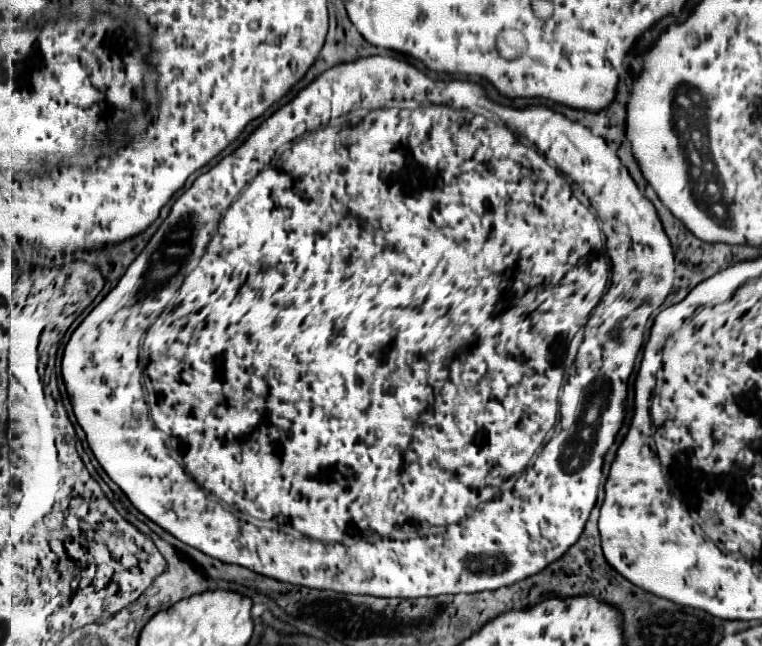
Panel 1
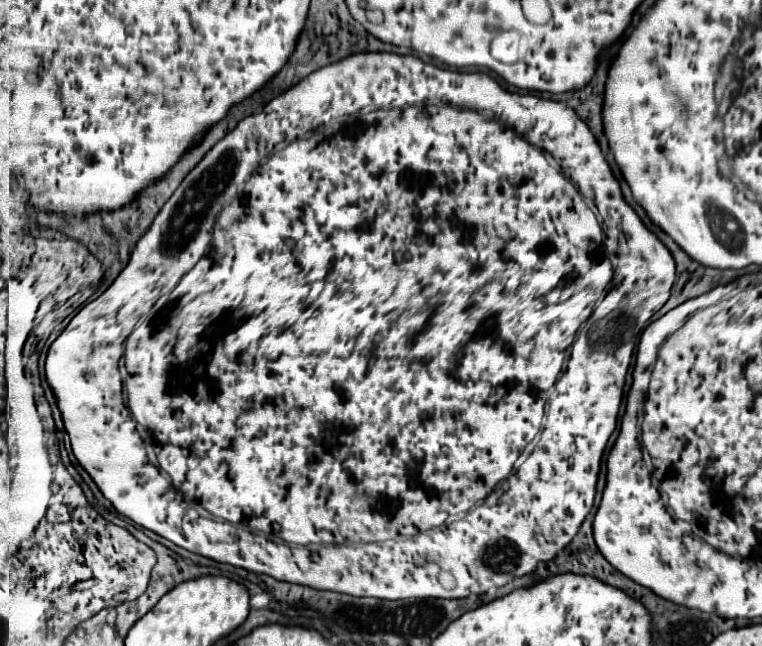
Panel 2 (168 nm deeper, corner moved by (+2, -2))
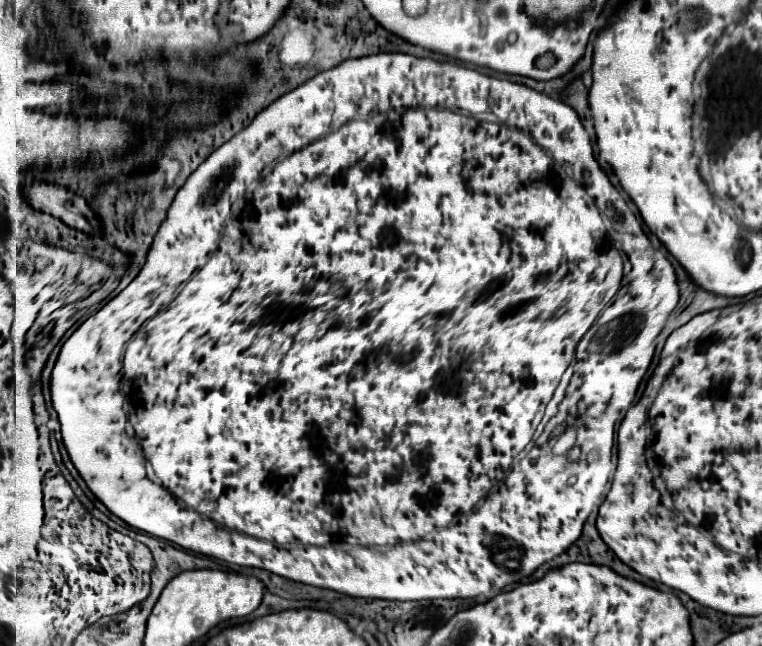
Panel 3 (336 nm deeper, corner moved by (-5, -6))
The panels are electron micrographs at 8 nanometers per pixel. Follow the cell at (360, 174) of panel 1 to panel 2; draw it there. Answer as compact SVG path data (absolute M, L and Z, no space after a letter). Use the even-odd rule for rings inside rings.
M364 51L364 52L363 52L363 54L353 54L353 56L347 56L347 58L343 58L343 60L339 60L339 62L335 62L335 64L329 64L329 66L325 66L325 68L319 68L319 70L317 70L317 72L313 72L313 74L309 74L309 76L307 76L307 78L303 78L303 82L301 82L301 84L297 84L297 86L293 86L293 88L289 88L289 90L287 90L287 92L283 92L283 94L281 94L281 96L279 96L279 98L275 98L275 100L271 100L271 102L269 102L269 104L267 104L267 106L265 106L265 108L263 108L263 110L261 110L261 112L259 112L259 114L253 114L253 116L247 116L247 118L245 118L245 120L241 120L241 122L239 122L239 124L237 124L237 128L235 128L235 130L233 130L233 132L229 132L229 134L227 134L227 136L225 136L225 138L223 138L223 140L221 140L221 142L217 142L217 144L215 144L215 146L213 146L213 148L211 148L211 150L209 150L209 152L207 152L207 156L205 156L205 158L203 158L203 160L201 160L201 162L199 162L199 164L197 164L197 166L195 166L195 168L193 168L193 170L191 170L191 172L189 172L189 174L187 174L187 176L185 176L185 180L183 180L183 182L181 182L181 186L179 186L179 188L177 188L177 190L175 190L175 194L173 194L173 196L171 196L171 198L169 198L169 202L165 202L165 206L163 206L163 208L161 208L161 214L157 214L157 218L155 218L155 222L153 222L153 228L151 228L151 230L147 230L147 234L145 234L145 238L141 238L141 240L139 240L139 242L137 242L137 246L135 246L135 250L133 250L133 254L131 254L131 258L129 258L129 264L127 264L127 266L125 266L125 268L123 268L123 272L121 272L121 274L119 274L119 276L117 276L117 278L115 278L115 282L113 282L113 284L111 284L111 286L109 286L109 288L107 288L107 290L105 290L105 292L103 292L103 294L101 294L101 296L99 296L99 298L97 298L97 300L93 300L93 302L89 302L89 304L87 304L87 306L85 306L85 308L83 308L83 310L81 310L81 312L79 312L79 314L77 314L77 316L75 316L75 318L73 318L73 320L71 320L71 322L69 322L69 324L67 324L67 328L65 328L65 330L63 330L63 332L61 332L61 334L59 334L59 338L57 338L57 340L55 340L55 342L53 342L53 344L51 344L51 348L49 348L49 354L47 354L47 362L45 362L45 372L47 372L47 382L49 382L49 386L51 386L51 388L53 388L53 394L55 394L55 398L57 398L57 404L59 404L59 410L61 410L61 416L63 416L63 424L65 424L65 430L67 430L67 432L69 432L69 436L71 436L71 448L73 448L73 454L75 454L75 456L77 456L77 460L79 460L79 462L81 462L81 466L83 466L83 468L85 468L85 470L87 470L87 472L89 472L89 474L91 474L91 478L93 478L93 480L95 480L95 484L97 484L97 486L99 486L99 490L101 490L101 492L103 492L103 494L105 494L105 498L107 498L107 500L109 500L109 502L111 502L111 504L113 504L113 506L115 506L115 508L117 508L117 512L119 512L119 514L123 514L123 516L127 516L127 518L131 518L131 520L133 520L133 522L135 522L135 524L139 524L139 526L143 526L143 528L147 528L147 530L151 530L151 532L155 532L155 534L159 534L159 536L163 536L163 538L167 538L167 540L171 540L171 542L173 542L173 544L177 544L177 546L181 546L181 548L185 548L185 550L189 550L189 552L195 552L195 554L201 554L201 556L205 556L205 558L211 558L211 560L215 560L215 562L225 562L225 564L231 564L231 566L237 566L237 568L243 568L243 570L249 570L249 572L257 572L257 574L267 574L267 576L271 576L271 578L275 578L275 580L283 580L283 582L291 582L291 584L301 584L301 586L309 586L309 588L317 588L317 590L335 590L335 592L343 592L343 594L351 594L351 596L371 596L371 598L381 598L381 600L405 600L405 598L467 598L467 596L471 596L471 594L485 594L485 592L487 592L487 590L489 590L489 588L491 588L491 586L497 586L497 588L499 588L499 586L505 586L505 584L509 584L509 582L511 582L511 580L515 580L515 578L519 578L519 576L525 576L525 574L531 574L531 572L533 572L533 570L535 570L535 568L537 568L537 564L539 564L539 562L549 562L549 560L553 560L553 558L555 558L555 556L557 556L557 552L561 552L561 550L563 550L563 548L565 548L565 546L567 546L567 544L569 544L569 542L571 542L571 540L573 540L573 538L575 538L575 534L577 534L577 532L579 532L579 528L581 528L581 524L583 524L583 520L585 520L585 516L587 516L587 514L589 514L589 510L591 510L591 509L592 509L592 507L593 507L593 502L594 502L594 500L595 500L595 487L596 487L596 486L597 486L597 480L598 480L598 478L599 478L599 470L600 470L600 463L601 463L601 458L603 458L603 454L604 454L604 450L605 450L605 444L607 444L607 440L609 440L609 438L611 438L611 434L613 434L613 432L615 432L615 428L617 428L617 416L619 416L619 408L621 408L621 400L623 400L623 386L625 386L625 378L627 378L627 370L629 370L629 366L631 366L631 358L633 358L633 352L635 352L635 344L637 344L637 338L639 338L639 336L641 336L641 332L643 332L643 330L645 330L645 326L647 326L647 324L649 324L649 320L651 320L651 316L653 316L653 314L655 314L655 312L657 312L657 310L659 310L659 308L661 308L661 306L663 306L663 304L665 304L665 302L667 302L667 300L669 300L669 298L670 298L670 296L671 296L671 289L672 289L672 287L673 287L673 282L675 282L675 276L673 276L673 268L675 268L675 266L673 266L673 256L672 256L672 254L669 254L669 250L667 250L667 246L665 246L665 244L663 244L663 242L661 242L661 240L659 240L659 238L657 238L657 236L655 236L655 234L653 234L653 232L649 232L649 230L647 230L647 228L645 228L645 224L643 224L643 222L641 222L641 218L639 218L639 216L637 216L637 212L635 212L635 210L633 210L633 206L631 206L631 204L629 204L629 202L627 202L627 200L625 200L625 196L623 196L623 192L621 192L621 186L619 186L619 182L617 182L617 178L615 178L615 176L613 176L613 172L611 172L611 168L609 168L609 164L607 164L607 160L605 160L605 156L603 156L603 152L601 152L601 148L599 148L599 142L597 142L597 140L595 140L595 136L593 136L593 134L591 134L591 130L589 130L589 128L587 128L587 124L585 124L585 122L583 122L583 120L581 120L581 118L577 118L577 114L575 114L575 112L573 112L573 110L571 110L571 108L567 108L567 106L565 106L565 104L561 104L561 102L555 102L555 100L545 100L545 98L539 98L539 96L531 96L531 94L527 94L527 96L521 96L521 94L509 94L509 98L505 98L505 94L507 94L507 92L505 92L505 90L503 90L503 88L501 88L501 86L499 86L499 84L497 84L497 82L495 82L495 80L493 80L493 78L491 78L491 76L487 76L487 74L485 74L485 72L453 72L453 70L441 70L441 68L437 68L437 66L433 66L433 64L425 64L425 62L423 62L423 60L419 60L419 58L417 58L417 56L399 56L399 54L393 54L393 52L368 52L368 51ZM509 100L511 100L511 102L509 102ZM417 104L421 104L421 106L417 106ZM513 106L515 106L515 108L513 108ZM473 108L477 108L477 110L473 110ZM481 110L491 110L491 112L493 112L493 114L495 114L495 118L487 118L487 116L485 116L485 114L481 114ZM513 129L514 129L514 130L513 130ZM279 144L281 144L281 146L279 146ZM535 146L537 146L537 148L535 148ZM543 150L545 150L545 152L549 152L549 154L551 154L551 156L553 156L553 160L555 160L555 162L557 162L557 164L559 164L559 166L561 166L561 170L563 170L563 172L559 172L559 170L557 170L557 168L551 168L551 164L549 164L549 162L547 162L547 158L545 158L545 154L543 154ZM253 174L255 174L255 178L253 178ZM565 176L567 176L567 178L569 178L569 180L571 180L571 182L569 182L569 180L567 180L567 178L565 178ZM573 182L575 182L575 184L573 184ZM577 188L579 188L579 190L581 190L581 194L583 194L583 196L581 196L581 194L579 194L579 190L577 190ZM239 190L241 190L241 194L239 194ZM235 196L237 196L237 198L235 198ZM585 196L591 196L591 200L593 200L593 202L595 202L595 206L597 206L597 212L599 212L599 216L601 216L601 224L599 224L599 220L597 220L597 236L595 236L595 214L593 214L593 210L591 210L591 208L589 208L589 206L587 206L587 204L585 204L585 202L583 202L583 198L585 198ZM233 198L235 198L235 200L233 200ZM229 202L231 202L231 204L229 204ZM221 206L225 206L225 208L223 208L223 210L221 210ZM219 212L221 212L221 214L219 214ZM217 214L219 214L219 216L217 216ZM555 214L557 214L557 216L555 216ZM205 220L213 220L213 222L215 222L215 220L217 220L217 222L215 222L215 228L213 228L213 226L211 226L211 228L207 228L207 226L205 226ZM601 226L603 226L603 234L601 234ZM209 238L211 238L211 244L209 244ZM205 246L209 246L209 248L207 248L207 252L205 252ZM605 253L606 253L606 255L612 255L612 257L618 257L618 263L617 263L617 266L616 266L616 268L615 268L615 272L613 272L613 270L611 270L611 262L609 262L609 258L607 258L607 256L605 256ZM611 253L614 253L614 254L611 254ZM201 254L203 254L203 258L201 258L201 260L199 260L199 262L197 262L197 264L195 264L195 256L201 256ZM209 258L213 258L213 262L209 262ZM191 266L193 266L193 268L191 268ZM189 268L191 268L191 270L189 270ZM181 272L187 272L187 274L185 274L185 276L183 276L183 278L181 278ZM611 276L613 276L613 280L611 280ZM179 280L181 280L181 282L179 282ZM609 280L611 280L611 290L609 290L609 292L607 292L607 296L605 296L605 298L601 298L601 300L599 300L599 302L597 302L597 304L595 304L595 300L597 300L597 298L599 298L599 296L601 296L601 292L603 292L603 288L605 288L605 286L607 286L607 282L609 282ZM177 282L179 282L179 284L177 284ZM175 286L177 286L177 288L175 288ZM173 288L175 288L175 290L173 290ZM171 290L173 290L173 292L171 292ZM167 292L171 292L171 296L169 296L169 302L167 302L167 304L165 304L165 306L163 306L163 308L161 308L161 312L159 312L159 314L157 314L157 318L155 318L155 316L153 316L153 318L151 318L151 316L147 316L147 312L149 312L149 310L151 310L151 308L153 308L153 304L155 304L155 302L157 302L157 300L159 300L159 298L161 298L161 296L163 296L163 294L167 294ZM593 304L595 304L595 308L593 308ZM613 310L619 310L619 312L621 312L621 314L623 314L623 316L629 316L629 318L635 318L635 326L633 326L633 328L635 328L635 332L627 332L627 334L613 334L613 332L611 332L611 330L609 330L609 332L605 332L605 330L603 330L603 322L605 322L605 316L607 316L607 314L609 314L609 312L613 312ZM435 312L437 312L437 324L431 324L431 330L429 330L429 320L433 320L433 314L435 314ZM591 312L593 312L593 314L591 314ZM143 314L145 314L145 316L143 316ZM209 314L213 314L213 322L211 322L211 320L209 320ZM141 316L143 316L143 318L141 318ZM139 318L141 318L141 320L139 320ZM145 318L147 318L147 320L145 320ZM137 320L139 320L139 324L137 324ZM585 320L587 320L587 322L585 322ZM583 322L585 322L585 326L581 326L581 324L583 324ZM135 324L137 324L137 326L135 326ZM597 324L601 324L601 326L597 326ZM133 326L135 326L135 330L133 330ZM193 326L195 326L195 330L193 330ZM579 326L581 326L581 330L579 330ZM131 330L133 330L133 332L131 332ZM577 330L579 330L579 332L577 332ZM129 334L131 334L131 336L129 336ZM575 334L577 334L577 338L575 338ZM127 336L129 336L129 338L127 338ZM125 338L127 338L127 342L125 342ZM593 338L595 338L595 340L593 340ZM599 338L611 338L611 340L599 340ZM613 338L615 338L615 340L613 340ZM617 338L625 338L625 340L617 340ZM627 338L629 338L629 340L627 340ZM573 340L575 340L575 342L573 342ZM571 342L573 342L573 350L571 350L571 356L569 356L569 360L567 360L567 368L565 368L565 372L561 372L561 366L563 366L563 360L565 360L565 350L567 350L567 348L569 348L569 346L571 346ZM123 344L125 344L125 346L127 346L127 348L125 348L125 346L123 346ZM123 352L125 352L125 364L127 364L127 372L129 372L129 374L131 374L131 378L129 378L129 382L127 382L127 390L129 390L129 402L127 402L127 404L125 404L125 398L123 398L123 394L121 394L121 374L119 374L119 360L121 360L121 356L123 356ZM185 354L187 354L187 356L185 356ZM559 372L561 372L561 374L562 374L562 373L563 373L563 376L561 376L561 380L559 380L559 382L557 382L557 384L555 384L555 380L557 380L557 376L559 376ZM213 374L217 374L217 376L213 376ZM553 384L555 384L555 392L553 392L553 394L551 394L551 398L549 398L549 414L547 414L547 426L545 426L545 430L544 430L544 424L545 424L545 421L543 421L543 423L542 423L542 425L541 425L541 420L543 420L543 416L545 416L545 398L543 398L543 392L547 392L547 390L549 390L549 388L551 388L551 386L553 386ZM223 398L225 398L225 400L223 400ZM127 406L129 406L129 408L127 408ZM129 410L131 410L131 414L133 414L133 418L131 418L131 416L129 416ZM133 420L135 420L135 422L137 422L137 424L139 424L139 426L143 426L143 428L145 428L145 430L149 430L149 432L151 432L151 434L153 434L153 438L155 438L155 442L157 442L157 446L155 446L155 450L157 450L157 456L159 456L159 464L161 464L161 470L163 470L163 472L167 472L167 474L169 474L169 476L171 476L171 480L173 480L173 482L169 482L169 478L165 478L165 474L161 474L161 470L159 470L159 468L155 468L155 466L153 466L153 464L151 464L151 462L149 462L149 458L147 458L147 454L145 454L145 446L143 446L143 444L141 444L141 436L139 436L139 432L137 432L137 424L135 424L135 422L133 422ZM539 428L540 428L540 430L539 430ZM537 432L538 432L538 434L537 434ZM542 432L543 432L543 434L542 434ZM535 434L537 434L537 435L536 435L536 436L535 436ZM533 438L534 438L534 439L533 439ZM539 438L541 438L541 440L540 440L540 439L539 439ZM529 440L533 440L533 441L532 441L532 442L530 442L530 443L529 443ZM538 442L539 442L539 444L537 444L537 443L538 443ZM527 444L528 444L528 445L527 445ZM525 446L526 446L526 448L525 448ZM536 446L537 446L537 448L535 448L535 447L536 447ZM523 448L525 448L525 449L524 449L524 450L523 450ZM534 449L535 449L535 450L534 450ZM532 452L533 452L533 454L531 454L531 453L532 453ZM519 454L520 454L520 456L519 456ZM530 455L531 455L531 456L530 456ZM528 457L529 457L529 458L528 458ZM515 458L518 458L518 459L517 459L517 461L516 461L516 463L515 463ZM526 459L527 459L527 460L526 460ZM523 462L525 462L525 464L522 464L522 463L523 463ZM520 465L521 465L521 466L520 466ZM513 466L514 466L514 470L515 470L515 471L516 471L516 470L517 470L517 468L518 468L518 467L519 467L519 470L517 470L517 472L515 472L515 474L511 474L511 472L513 472ZM509 474L511 474L511 476L509 476ZM507 476L509 476L509 478L507 478ZM503 478L505 478L505 480L503 480ZM293 480L299 480L299 482L293 482ZM301 480L305 480L305 482L301 482ZM501 480L503 480L503 482L501 482ZM499 482L501 482L501 484L499 484ZM173 484L175 484L175 486L177 486L177 490L181 490L181 494L179 494L179 492L177 492L177 490L175 490L175 486L173 486ZM497 484L499 484L499 486L497 486ZM495 486L497 486L497 490L495 490ZM237 492L239 492L239 496L237 496ZM491 492L493 492L493 494L491 494ZM183 494L185 494L185 496L183 496ZM551 494L557 494L557 496L551 496ZM487 496L489 496L489 498L487 498ZM187 498L189 498L189 502L187 502ZM231 498L233 498L233 506L231 506L231 502L229 502L229 500L231 500ZM483 500L485 500L485 502L483 502ZM191 502L193 502L193 504L191 504ZM235 502L237 502L237 504L235 504ZM195 506L197 506L197 508L199 508L199 510L201 510L201 512L207 512L207 514L209 514L209 516L217 516L217 518L221 518L221 520L225 520L225 522L219 522L219 520L217 520L217 518L207 518L207 516L201 516L201 514L199 514L199 510L197 510L197 508L195 508ZM239 506L241 506L241 508L239 508ZM257 512L259 512L259 516L255 516L255 514L257 514ZM461 512L465 512L465 515L464 515L464 517L463 517L463 519L457 519L457 514L461 514ZM227 520L229 520L229 522L227 522ZM253 520L259 520L259 522L261 522L261 524L271 524L271 528L273 528L273 532L271 532L271 534L273 534L273 536L277 536L277 538L275 538L275 540L271 540L271 538L267 538L267 534L265 534L265 532L263 532L263 530L261 530L261 528L259 528L259 530L257 530L257 528L255 528L255 530L251 530L251 528L249 528L249 522L253 522ZM239 522L245 522L245 530L241 530L241 534L237 534L237 526L233 526L233 524L239 524ZM437 528L439 528L439 530L437 530Z

